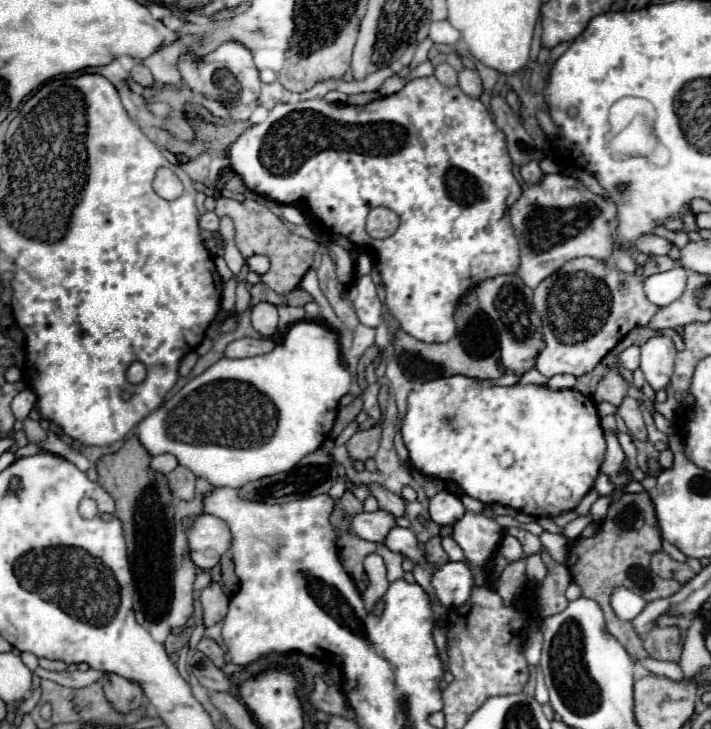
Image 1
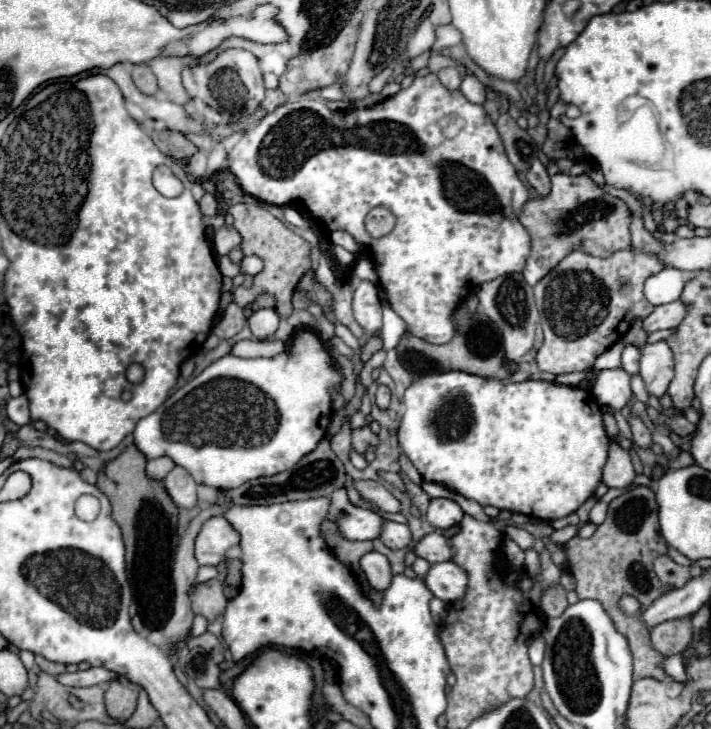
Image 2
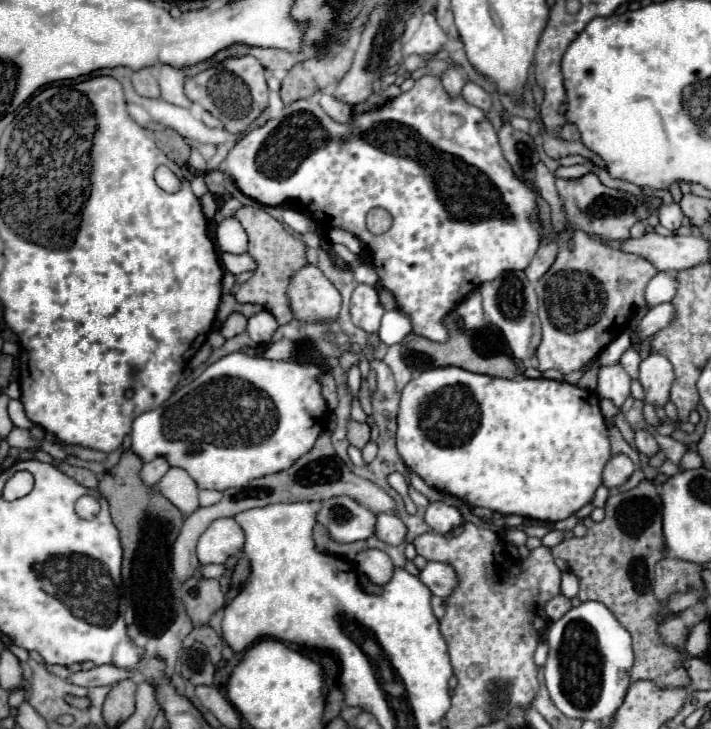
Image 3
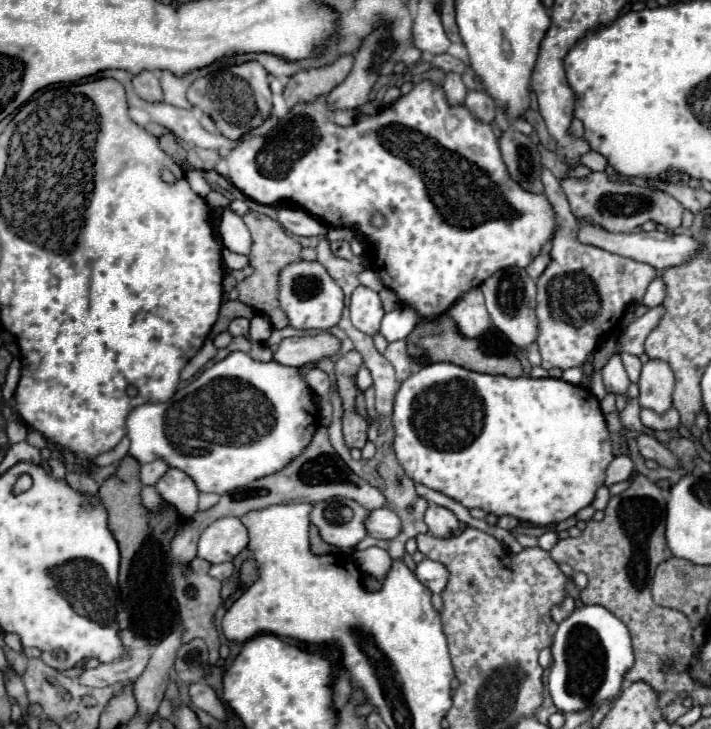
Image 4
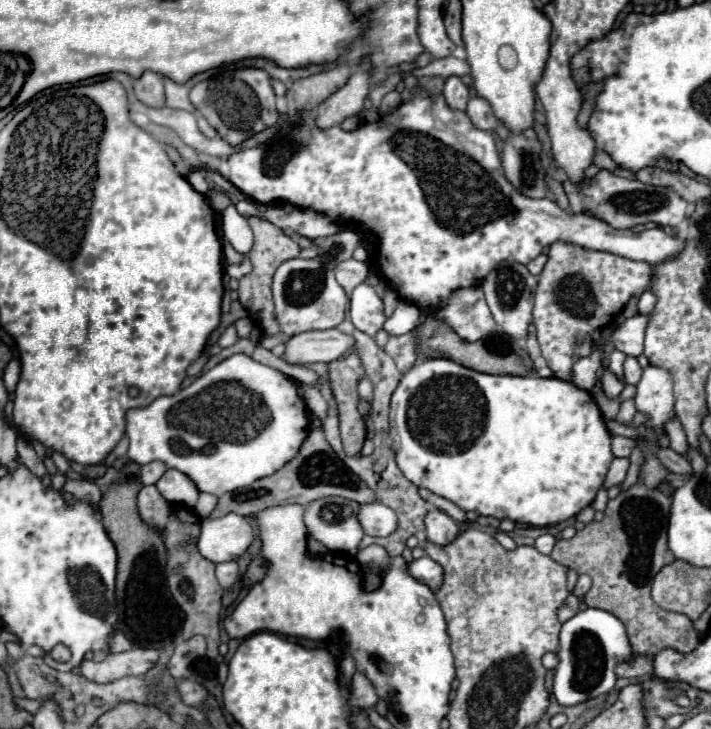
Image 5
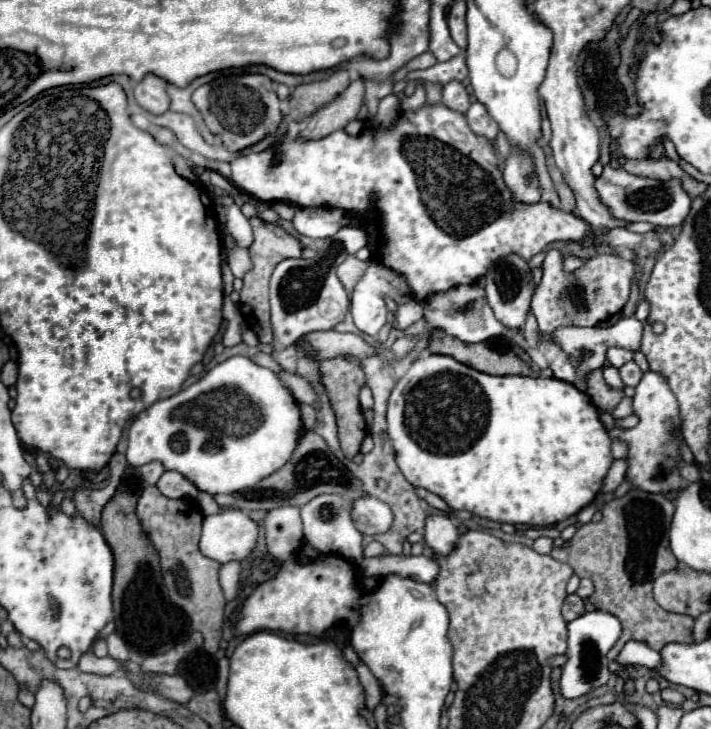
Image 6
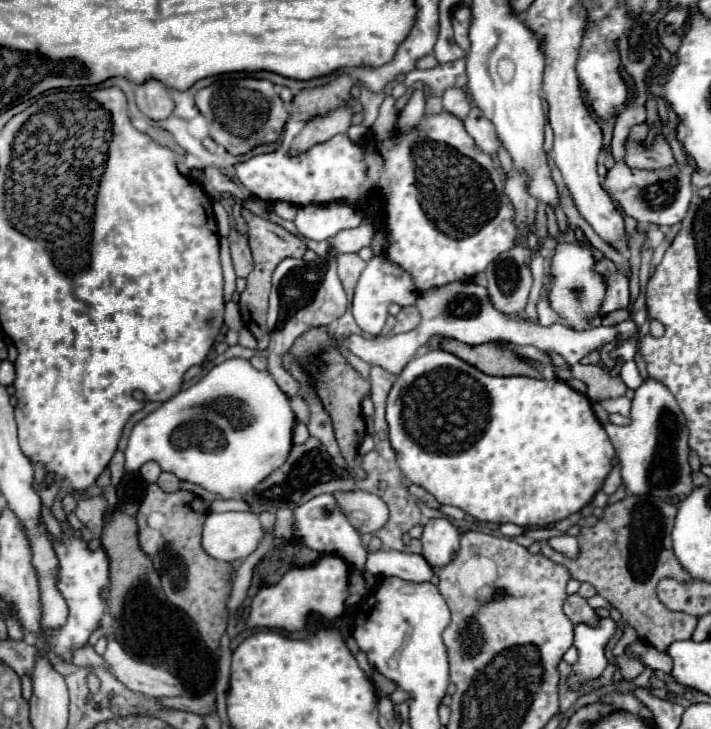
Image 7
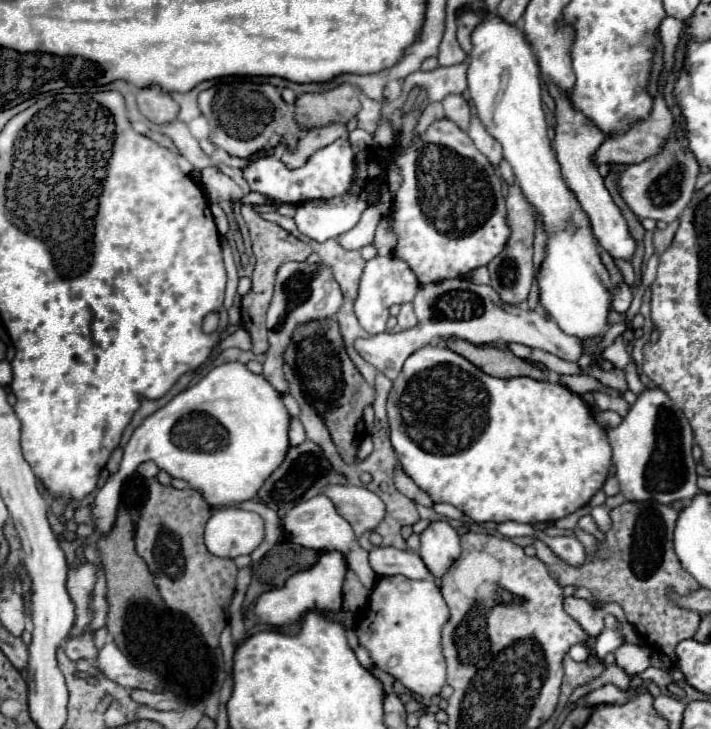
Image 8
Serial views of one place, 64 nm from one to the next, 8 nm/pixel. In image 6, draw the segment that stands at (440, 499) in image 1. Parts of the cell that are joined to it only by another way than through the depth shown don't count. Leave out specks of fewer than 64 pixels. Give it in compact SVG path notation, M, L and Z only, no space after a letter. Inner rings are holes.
M430 514L426 518L426 532L424 532L424 544L430 552L436 554L448 554L452 546L458 542L458 528L446 514Z

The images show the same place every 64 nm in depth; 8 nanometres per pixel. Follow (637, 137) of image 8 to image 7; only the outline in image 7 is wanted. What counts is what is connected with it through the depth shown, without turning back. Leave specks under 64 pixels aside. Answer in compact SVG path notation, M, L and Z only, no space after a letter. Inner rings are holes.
M656 136L652 148L636 146L634 142L626 144L626 164L634 170L664 170L674 166L674 156L664 136Z

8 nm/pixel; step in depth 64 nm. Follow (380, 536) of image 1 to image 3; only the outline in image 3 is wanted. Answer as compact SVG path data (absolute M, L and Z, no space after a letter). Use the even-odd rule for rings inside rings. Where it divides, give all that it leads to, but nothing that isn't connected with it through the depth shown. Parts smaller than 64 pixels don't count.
M334 496L324 502L318 522L328 528L336 542L358 542L374 536L376 514L348 496Z

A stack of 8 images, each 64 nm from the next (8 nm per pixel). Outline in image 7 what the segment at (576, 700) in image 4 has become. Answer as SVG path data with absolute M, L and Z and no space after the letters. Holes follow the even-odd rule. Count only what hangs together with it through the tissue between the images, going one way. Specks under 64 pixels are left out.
M600 616L596 626L574 624L574 648L578 650L578 660L572 664L568 676L568 688L578 690L590 680L598 680L608 666L606 648L616 634L616 622L610 616Z

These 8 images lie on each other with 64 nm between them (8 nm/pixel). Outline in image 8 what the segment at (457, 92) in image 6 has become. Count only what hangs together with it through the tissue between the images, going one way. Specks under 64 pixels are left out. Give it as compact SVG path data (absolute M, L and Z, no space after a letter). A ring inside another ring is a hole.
M448 94L442 104L444 104L446 116L450 120L454 120L462 130L466 130L466 126L470 122L470 116L472 116L472 110L470 110L468 100L464 100L462 94Z

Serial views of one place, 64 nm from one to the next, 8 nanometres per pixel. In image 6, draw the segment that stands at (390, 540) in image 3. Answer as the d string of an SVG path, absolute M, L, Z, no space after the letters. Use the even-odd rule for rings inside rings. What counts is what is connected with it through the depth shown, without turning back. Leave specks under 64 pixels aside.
M364 496L354 500L352 520L362 534L384 534L390 530L394 514L388 504L380 502L378 498Z

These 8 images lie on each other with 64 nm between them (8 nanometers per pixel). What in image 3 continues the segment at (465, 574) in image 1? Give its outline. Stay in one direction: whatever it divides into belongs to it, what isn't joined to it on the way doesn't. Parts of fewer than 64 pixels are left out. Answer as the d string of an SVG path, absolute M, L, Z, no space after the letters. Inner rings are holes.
M428 562L426 568L420 572L420 580L430 588L434 596L442 600L450 598L454 588L458 586L458 576L450 564L444 562Z

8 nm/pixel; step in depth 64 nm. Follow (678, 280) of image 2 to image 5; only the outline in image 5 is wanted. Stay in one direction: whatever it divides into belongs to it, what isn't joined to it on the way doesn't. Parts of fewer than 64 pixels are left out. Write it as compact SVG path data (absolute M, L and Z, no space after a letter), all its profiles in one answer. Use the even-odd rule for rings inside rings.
M646 290L638 302L640 314L650 314L654 310L654 306L656 306L656 294L654 294L654 290Z

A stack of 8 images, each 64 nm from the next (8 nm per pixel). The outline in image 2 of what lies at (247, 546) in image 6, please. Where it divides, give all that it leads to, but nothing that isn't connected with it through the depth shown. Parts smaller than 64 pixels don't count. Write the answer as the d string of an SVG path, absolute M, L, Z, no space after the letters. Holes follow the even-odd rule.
M222 516L208 518L196 536L196 560L200 566L216 566L224 560L228 548L236 546L240 536Z

